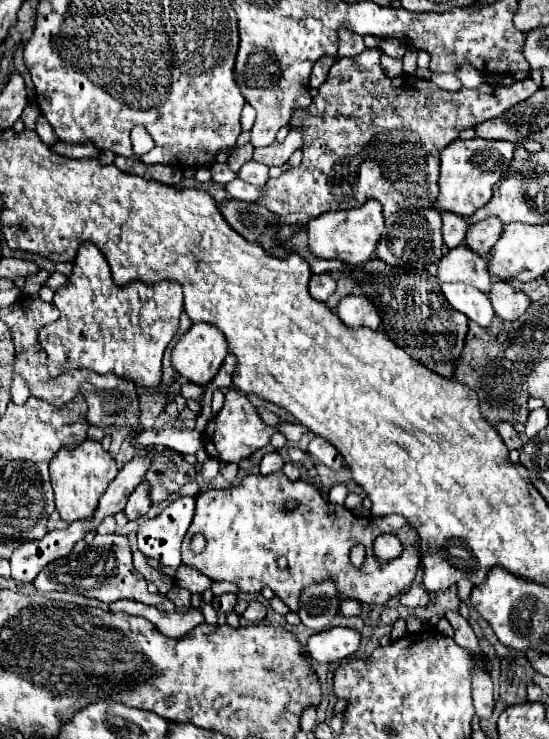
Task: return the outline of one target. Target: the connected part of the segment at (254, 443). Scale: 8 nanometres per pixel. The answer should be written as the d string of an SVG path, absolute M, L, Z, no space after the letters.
M229 389L225 393L225 405L223 405L223 409L205 427L203 441L205 441L205 449L207 449L209 457L213 457L217 461L223 461L223 463L239 463L241 459L249 457L257 449L265 447L271 441L273 433L275 433L275 429L267 427L261 421L257 409L249 403L249 399L245 397L245 393L241 393L237 389Z

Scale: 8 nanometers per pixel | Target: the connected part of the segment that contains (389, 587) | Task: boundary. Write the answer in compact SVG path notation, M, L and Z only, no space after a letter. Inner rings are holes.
M283 471L275 475L247 475L241 479L239 485L229 489L207 489L195 497L195 517L191 521L191 527L183 539L183 563L201 571L213 581L229 581L241 587L243 593L257 595L263 587L271 587L275 595L279 595L285 605L289 605L291 611L299 609L299 591L303 591L305 585L319 583L319 579L335 579L335 587L343 591L343 599L355 599L359 603L367 605L385 605L391 597L399 595L403 589L407 589L419 569L419 537L415 531L411 531L411 525L407 525L407 519L399 515L387 515L387 517L357 517L343 505L333 505L321 497L321 493L305 481L289 481ZM287 499L295 499L297 507L289 511L285 507ZM201 533L205 537L205 549L195 555L191 551L191 539L193 535ZM381 533L393 533L403 543L403 553L397 559L391 561L379 561L373 553L373 541ZM355 543L363 543L367 549L367 557L363 563L363 569L357 569L349 561L349 551ZM277 557L289 559L289 569L281 571L277 567Z

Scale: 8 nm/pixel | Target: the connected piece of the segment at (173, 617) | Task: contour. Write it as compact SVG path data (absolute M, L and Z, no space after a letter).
M121 599L121 601L111 603L111 611L123 611L123 613L145 617L147 621L151 621L155 625L155 629L159 633L163 633L167 637L183 637L193 627L197 627L205 621L203 615L201 615L201 609L165 613L165 611L159 611L157 607L135 603L135 601L129 601L129 599Z

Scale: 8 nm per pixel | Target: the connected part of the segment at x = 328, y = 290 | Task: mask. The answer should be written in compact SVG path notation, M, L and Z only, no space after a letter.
M321 273L321 275L311 275L309 281L309 293L313 299L317 301L327 301L335 291L335 279L329 273Z

